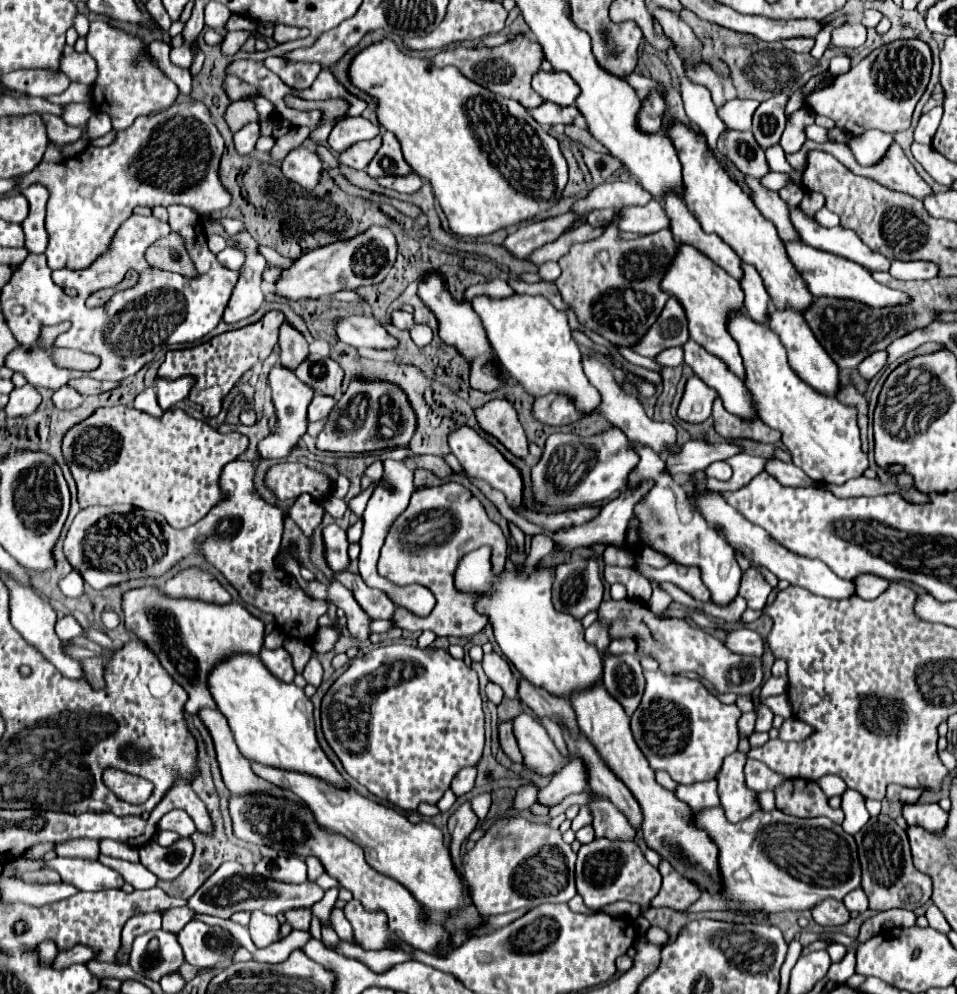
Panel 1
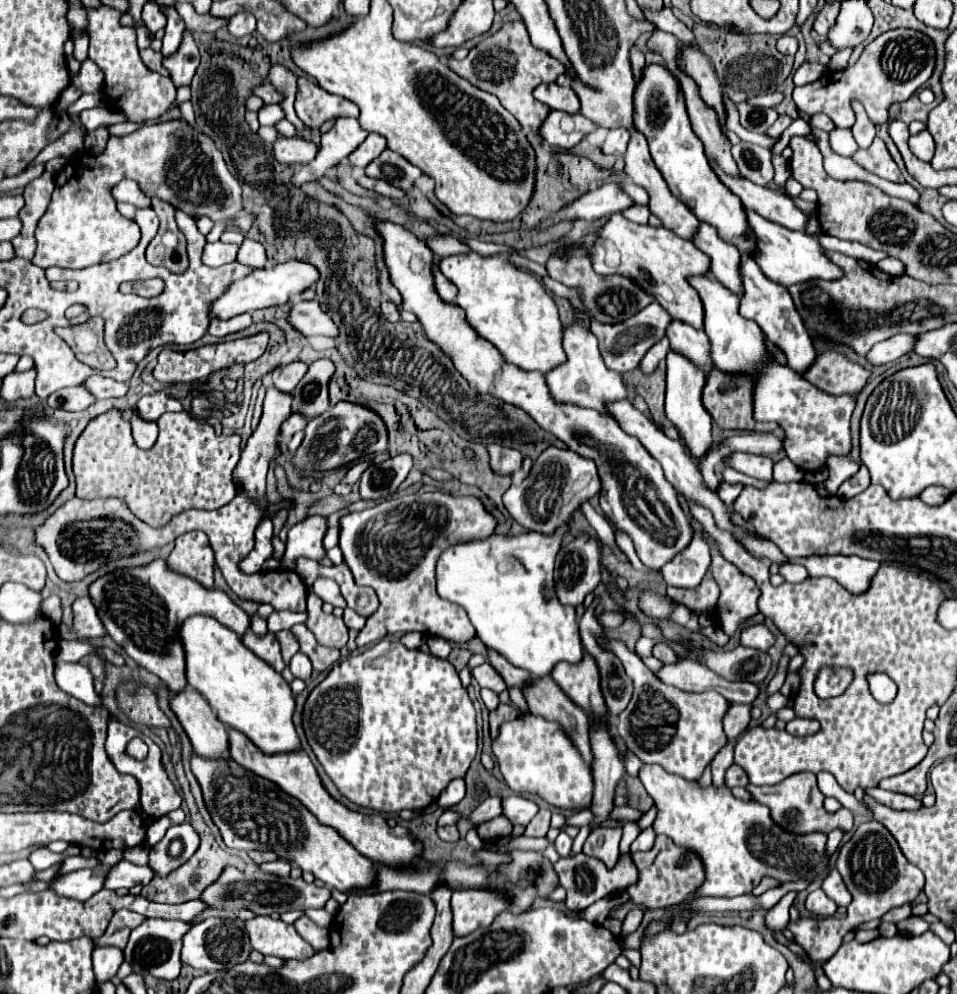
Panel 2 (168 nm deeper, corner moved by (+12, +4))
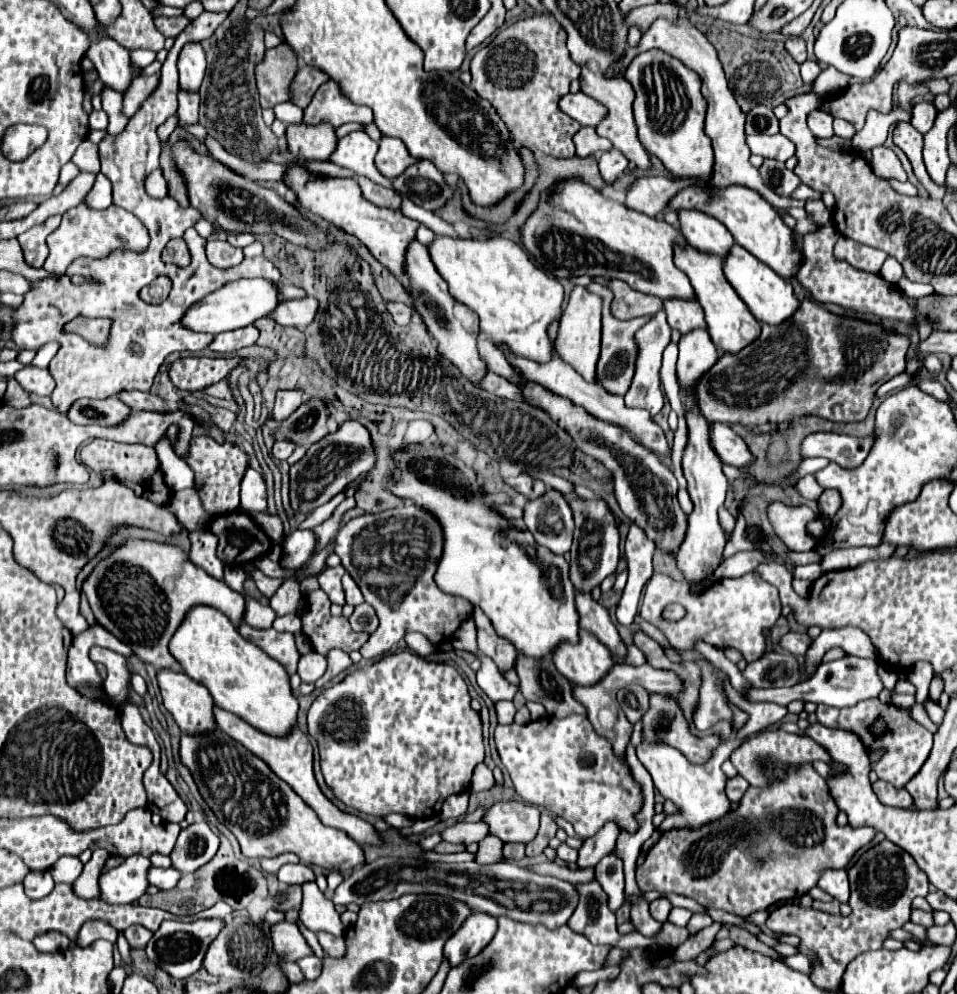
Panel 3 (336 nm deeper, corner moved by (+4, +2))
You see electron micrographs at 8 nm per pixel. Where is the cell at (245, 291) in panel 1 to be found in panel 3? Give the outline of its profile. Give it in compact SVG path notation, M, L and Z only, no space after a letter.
M250 324L246 328L240 330L232 330L232 332L224 332L224 334L216 334L216 338L212 340L212 344L208 346L212 352L236 352L240 348L252 346L258 340L258 330Z

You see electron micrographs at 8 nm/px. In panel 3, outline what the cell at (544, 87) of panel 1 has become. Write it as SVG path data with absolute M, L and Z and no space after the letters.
M584 92L566 94L560 100L560 110L566 112L570 118L578 120L582 126L592 126L592 128L596 128L606 118L604 106L600 106L600 102L586 96Z

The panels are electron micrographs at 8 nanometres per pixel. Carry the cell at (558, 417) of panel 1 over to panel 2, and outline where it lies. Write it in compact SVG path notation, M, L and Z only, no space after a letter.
M574 322L574 326L564 330L564 350L566 350L566 364L554 368L548 372L546 376L546 384L550 390L550 396L558 402L558 404L576 404L582 408L594 408L600 414L612 416L608 412L608 404L616 402L616 400L624 400L628 398L626 386L622 382L622 376L618 372L612 372L598 350L598 340L592 332L584 330L578 322Z

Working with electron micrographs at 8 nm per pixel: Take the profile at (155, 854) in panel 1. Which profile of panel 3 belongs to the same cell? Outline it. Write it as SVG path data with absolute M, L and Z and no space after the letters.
M194 822L184 828L170 854L172 866L180 872L194 872L208 864L220 848L220 838L206 822Z

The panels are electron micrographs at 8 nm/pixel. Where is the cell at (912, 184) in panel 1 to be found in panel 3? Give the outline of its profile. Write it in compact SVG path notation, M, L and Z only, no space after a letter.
M884 146L872 148L872 168L876 172L876 176L884 178L884 180L898 180L898 182L906 182L906 172L898 160L898 156Z

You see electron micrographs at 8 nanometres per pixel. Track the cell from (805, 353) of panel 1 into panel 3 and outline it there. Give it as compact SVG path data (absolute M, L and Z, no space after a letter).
M734 244L732 250L728 252L728 256L724 260L724 274L726 274L726 280L732 284L732 288L738 292L738 296L746 302L746 306L750 308L754 318L760 322L780 324L786 318L790 318L796 312L796 308L800 306L790 282L780 278L770 266L764 266L752 254L748 254L748 250L744 250L740 244Z

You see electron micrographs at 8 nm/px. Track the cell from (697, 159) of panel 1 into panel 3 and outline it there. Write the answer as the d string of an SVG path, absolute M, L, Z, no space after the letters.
M648 50L638 54L626 68L624 76L636 92L634 120L642 146L656 156L672 176L700 178L700 186L708 186L714 158L712 142L704 132L706 102L700 92L700 76L664 50Z

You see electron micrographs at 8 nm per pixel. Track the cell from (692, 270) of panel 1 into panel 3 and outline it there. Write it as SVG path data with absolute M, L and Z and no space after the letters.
M568 178L558 180L548 190L542 192L538 208L530 214L530 218L524 222L520 230L520 240L524 248L534 256L534 260L552 276L556 278L572 278L572 276L600 276L602 280L614 280L620 278L626 284L630 284L634 290L658 296L662 300L666 298L694 298L694 290L690 280L674 266L674 242L682 244L686 242L680 230L666 224L662 218L650 218L642 212L636 212L620 202L614 202L602 192L594 190L580 178Z

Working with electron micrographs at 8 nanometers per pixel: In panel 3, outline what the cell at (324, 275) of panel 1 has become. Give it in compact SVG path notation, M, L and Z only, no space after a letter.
M264 278L236 280L236 282L222 286L216 292L208 294L200 302L192 304L182 318L182 326L192 332L208 332L208 334L238 330L248 324L254 324L254 320L258 320L258 318L270 316L274 312L276 304L278 304L278 292L274 290L274 286L268 280L264 280Z

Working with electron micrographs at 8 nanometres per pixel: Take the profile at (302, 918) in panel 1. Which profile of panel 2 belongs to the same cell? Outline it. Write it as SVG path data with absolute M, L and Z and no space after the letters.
M300 916L292 926L296 928L296 932L298 932L308 944L312 944L312 948L316 948L316 950L324 950L324 948L328 948L328 944L330 944L328 930L316 926L310 918Z

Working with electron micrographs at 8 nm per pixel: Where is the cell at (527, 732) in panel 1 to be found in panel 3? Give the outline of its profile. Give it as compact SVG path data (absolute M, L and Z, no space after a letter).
M572 714L562 720L544 716L524 726L496 726L494 738L502 764L514 782L514 790L524 802L566 818L574 826L576 834L582 838L594 836L606 822L614 822L620 830L626 830L630 834L638 830L636 814L642 810L644 804L642 786L634 780L628 762L612 750L612 744L606 738L600 738L594 732L594 726L588 722L586 716Z

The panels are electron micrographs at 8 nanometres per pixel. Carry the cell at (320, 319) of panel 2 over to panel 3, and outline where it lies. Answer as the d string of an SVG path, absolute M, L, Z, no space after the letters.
M304 296L300 300L280 300L280 306L276 306L276 310L272 312L274 322L282 324L282 326L308 326L316 314L316 298L312 296Z

